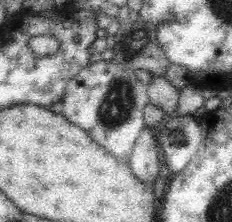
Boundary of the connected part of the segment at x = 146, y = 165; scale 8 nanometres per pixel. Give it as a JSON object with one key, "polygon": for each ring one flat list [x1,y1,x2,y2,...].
{"polygon":[[145,126,140,131,133,144,128,163,136,178,154,185,155,179,159,176,160,160,158,160,158,150,152,129]]}

